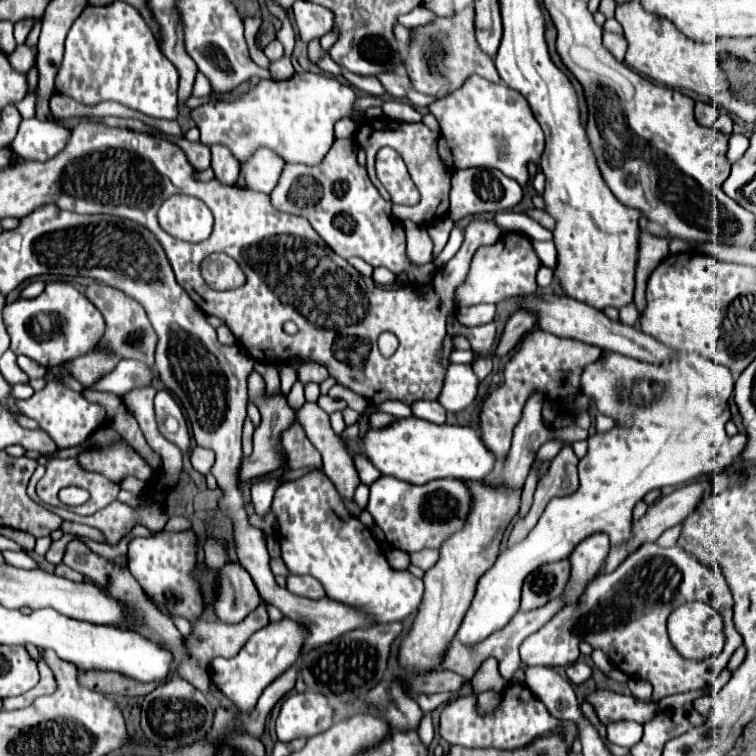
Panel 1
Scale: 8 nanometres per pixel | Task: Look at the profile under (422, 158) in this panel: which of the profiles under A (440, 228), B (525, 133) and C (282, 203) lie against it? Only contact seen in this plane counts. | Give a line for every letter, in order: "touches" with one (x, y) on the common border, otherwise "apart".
A: touches (436, 219)
B: touches (438, 155)
C: touches (375, 186)

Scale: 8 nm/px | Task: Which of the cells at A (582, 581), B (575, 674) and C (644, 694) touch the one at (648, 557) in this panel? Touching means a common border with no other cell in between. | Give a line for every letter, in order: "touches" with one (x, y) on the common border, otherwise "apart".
A: touches (584, 591)
B: touches (570, 663)
C: touches (649, 682)

